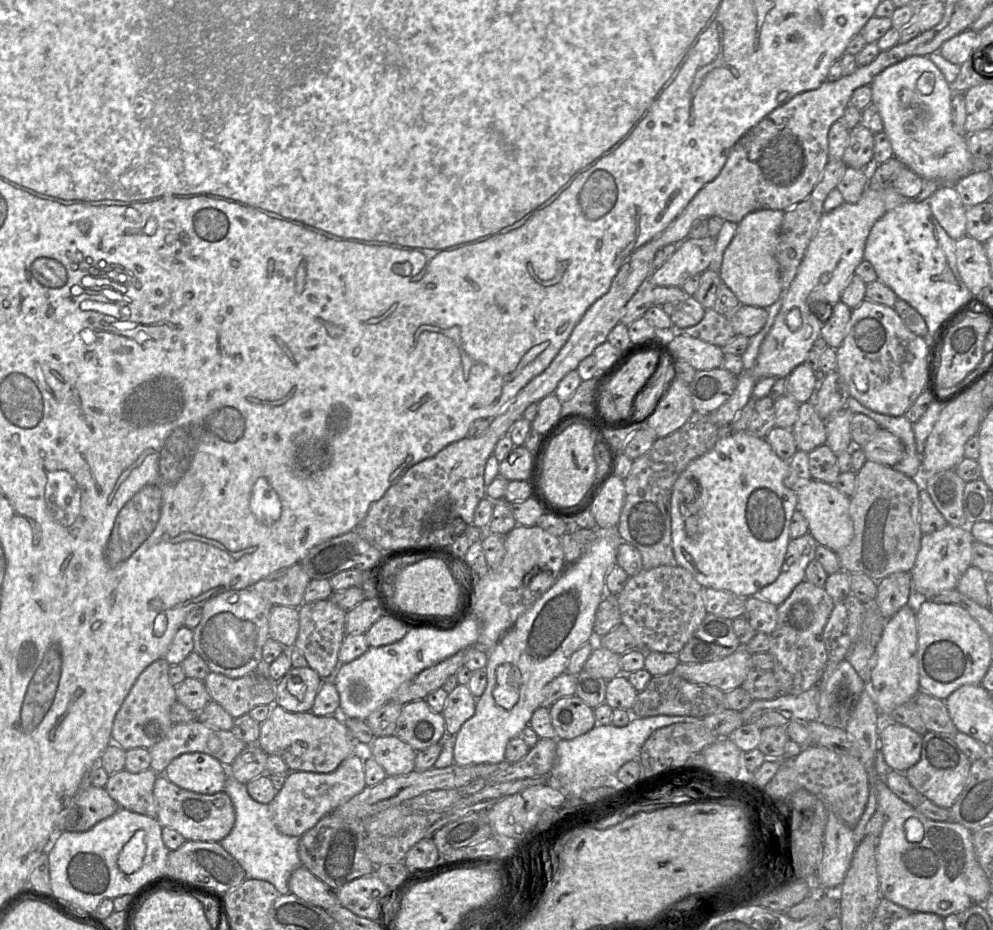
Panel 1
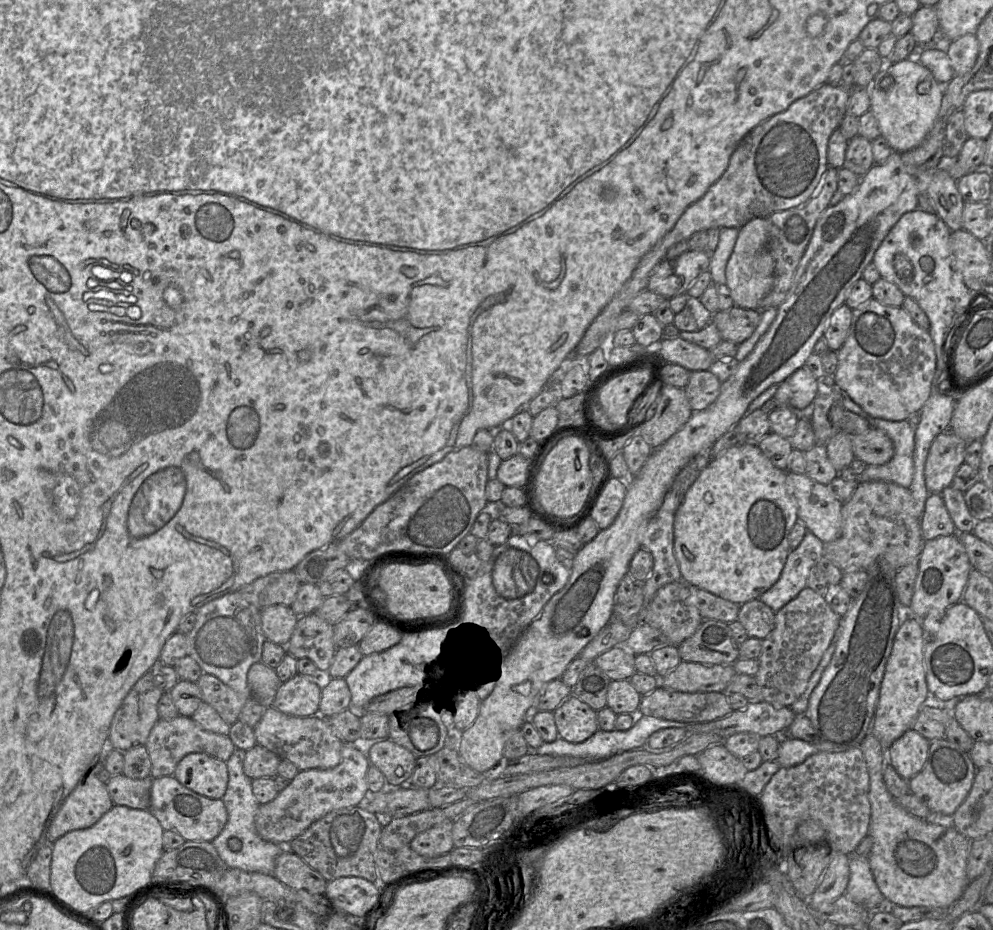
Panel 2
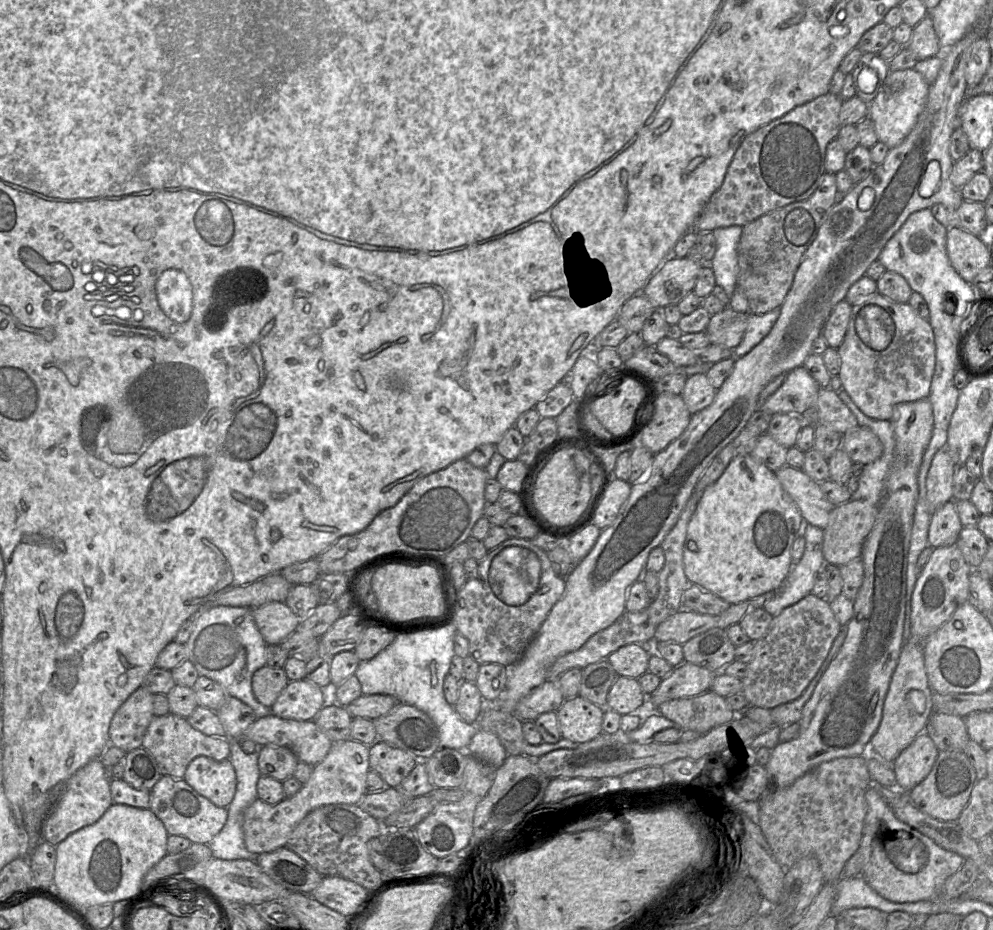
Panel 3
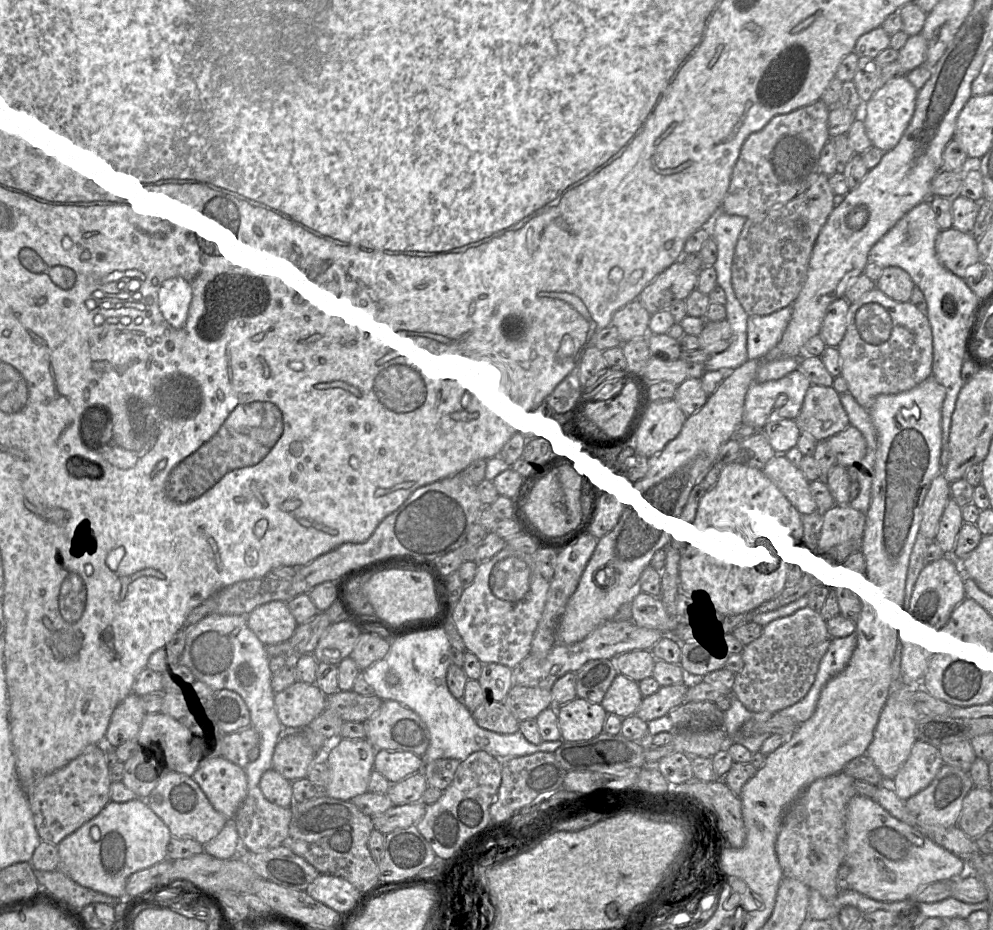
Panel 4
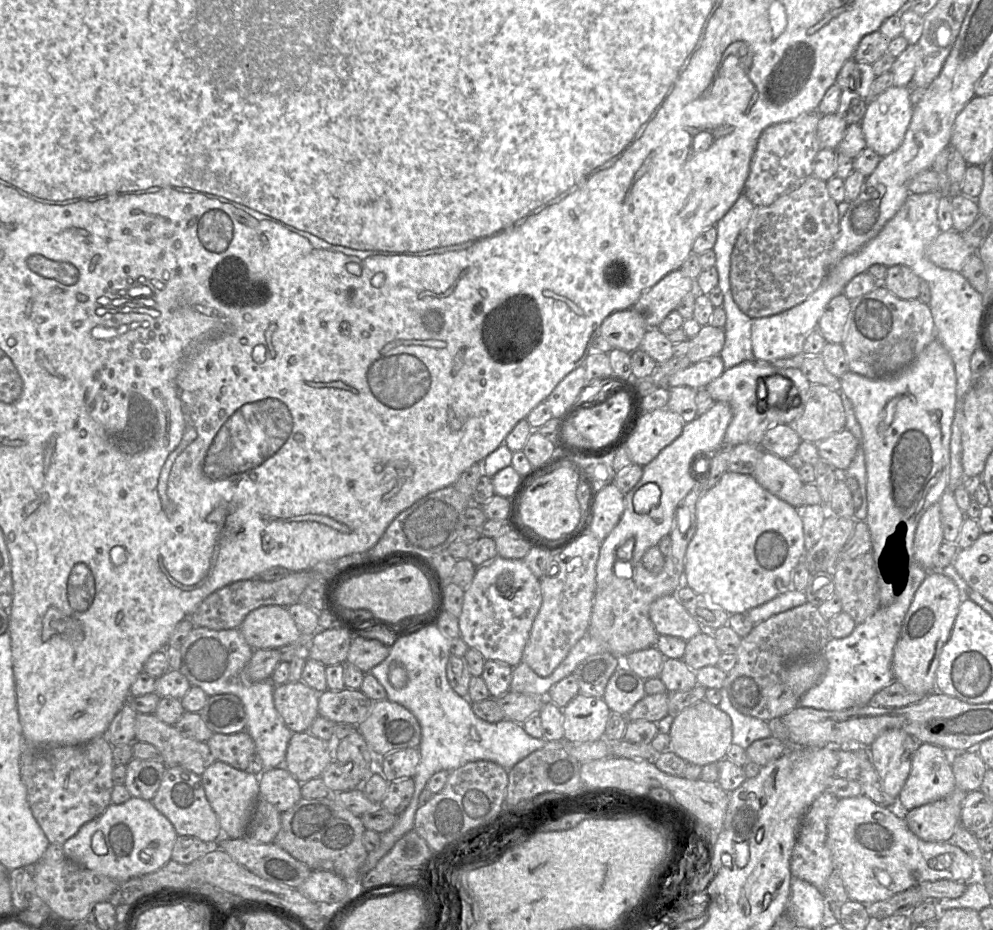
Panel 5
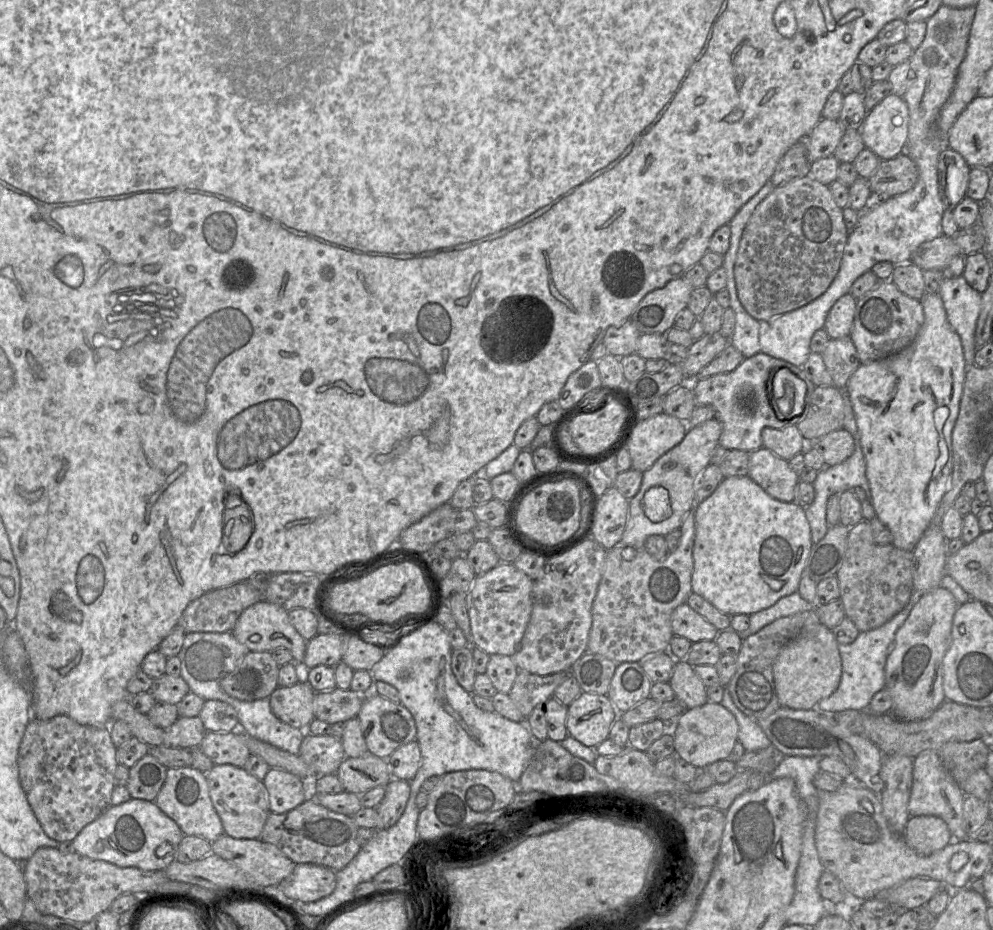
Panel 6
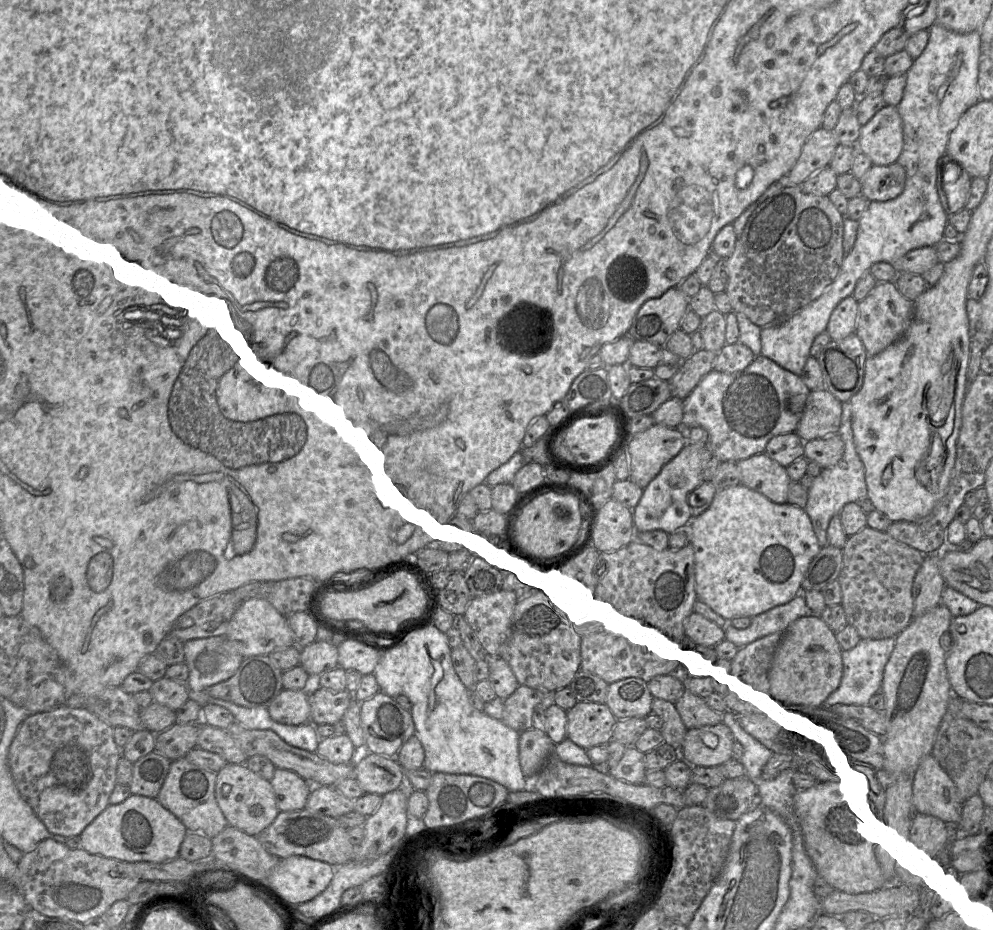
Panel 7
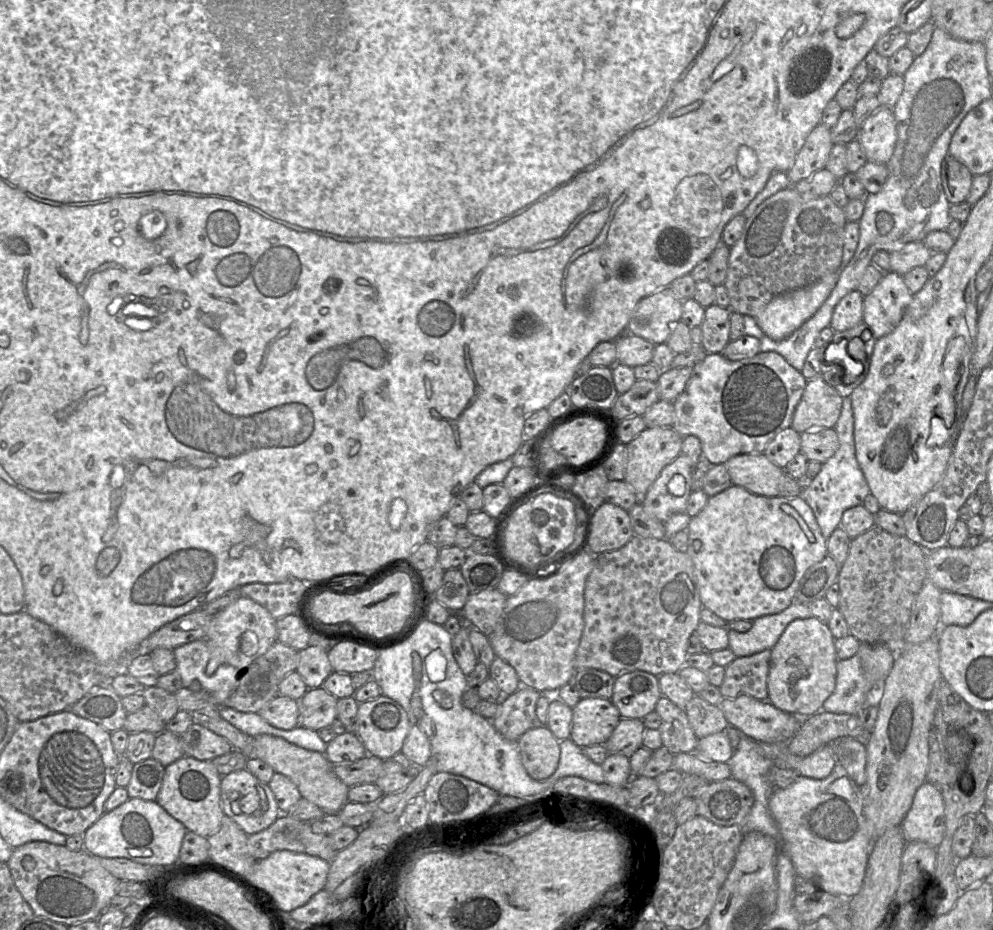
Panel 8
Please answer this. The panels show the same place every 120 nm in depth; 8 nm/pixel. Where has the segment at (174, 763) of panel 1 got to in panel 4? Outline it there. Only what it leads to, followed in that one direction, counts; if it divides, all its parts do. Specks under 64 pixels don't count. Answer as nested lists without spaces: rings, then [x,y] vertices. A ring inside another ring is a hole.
[[[219,756],[203,760],[193,779],[212,806],[233,821],[249,791],[245,769]]]

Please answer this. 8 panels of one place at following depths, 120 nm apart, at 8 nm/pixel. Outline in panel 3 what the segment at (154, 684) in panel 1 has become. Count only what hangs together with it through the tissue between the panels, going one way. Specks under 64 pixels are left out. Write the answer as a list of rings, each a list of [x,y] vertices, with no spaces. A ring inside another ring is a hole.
[[[144,686],[138,688],[116,711],[110,725],[110,745],[124,750],[126,753],[142,746],[146,731],[155,717],[153,695]]]

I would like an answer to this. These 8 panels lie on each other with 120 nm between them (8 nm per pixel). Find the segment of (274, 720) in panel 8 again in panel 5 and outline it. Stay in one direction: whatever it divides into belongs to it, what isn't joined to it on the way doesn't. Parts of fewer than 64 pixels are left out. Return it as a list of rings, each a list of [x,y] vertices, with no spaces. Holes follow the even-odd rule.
[[[302,680],[275,686],[275,707],[293,733],[310,731],[319,715],[319,694]]]

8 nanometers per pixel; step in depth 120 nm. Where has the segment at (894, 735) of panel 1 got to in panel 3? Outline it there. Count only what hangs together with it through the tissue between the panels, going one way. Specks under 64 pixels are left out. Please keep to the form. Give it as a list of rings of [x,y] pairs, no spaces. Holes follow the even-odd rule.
[[[925,732],[919,734],[892,763],[897,788],[909,792],[923,781],[931,771],[938,752]]]

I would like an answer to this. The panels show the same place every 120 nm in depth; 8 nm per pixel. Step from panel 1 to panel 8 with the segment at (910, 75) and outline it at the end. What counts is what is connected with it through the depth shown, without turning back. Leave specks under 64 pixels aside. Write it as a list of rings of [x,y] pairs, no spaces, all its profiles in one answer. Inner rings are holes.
[[[880,106],[859,128],[858,140],[870,162],[887,164],[897,142],[893,108]]]

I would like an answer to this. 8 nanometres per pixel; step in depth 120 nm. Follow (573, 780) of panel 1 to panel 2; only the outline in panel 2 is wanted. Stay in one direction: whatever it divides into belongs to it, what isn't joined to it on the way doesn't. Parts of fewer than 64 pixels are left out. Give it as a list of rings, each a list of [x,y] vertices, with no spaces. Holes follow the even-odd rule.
[[[636,715],[635,722],[633,726],[625,731],[603,731],[601,729],[598,729],[591,737],[589,737],[587,740],[581,743],[570,743],[560,737],[558,737],[553,742],[544,742],[542,745],[537,749],[531,749],[534,750],[535,753],[539,755],[551,755],[551,756],[573,756],[573,757],[579,757],[584,760],[591,760],[591,761],[597,761],[597,760],[603,760],[610,758],[616,754],[638,749],[641,747],[646,746],[646,742],[649,739],[649,737],[665,728],[683,728],[688,731],[688,734],[691,730],[692,724],[698,724],[698,723],[685,723],[685,722],[677,722],[677,721],[669,721],[661,718],[655,718],[651,716],[645,716],[645,715]]]

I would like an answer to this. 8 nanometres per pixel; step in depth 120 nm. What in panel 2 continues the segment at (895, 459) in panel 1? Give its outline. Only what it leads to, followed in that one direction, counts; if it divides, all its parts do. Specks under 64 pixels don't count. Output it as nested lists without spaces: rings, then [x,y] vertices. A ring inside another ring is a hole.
[[[875,428],[867,432],[851,436],[855,458],[868,466],[881,466],[888,463],[894,456],[894,444],[889,436]]]

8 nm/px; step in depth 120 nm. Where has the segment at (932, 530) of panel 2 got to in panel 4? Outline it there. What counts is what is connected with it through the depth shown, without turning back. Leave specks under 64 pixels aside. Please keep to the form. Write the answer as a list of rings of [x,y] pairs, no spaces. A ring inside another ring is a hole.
[[[950,497],[941,516],[937,534],[932,541],[942,549],[945,555],[953,553],[958,533],[964,523],[961,509]]]

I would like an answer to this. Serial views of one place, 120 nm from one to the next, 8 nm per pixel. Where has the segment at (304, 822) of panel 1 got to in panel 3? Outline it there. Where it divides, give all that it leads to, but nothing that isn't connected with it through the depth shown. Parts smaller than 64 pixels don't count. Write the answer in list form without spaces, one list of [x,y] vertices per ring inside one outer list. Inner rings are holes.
[[[351,739],[334,742],[325,759],[314,766],[310,779],[292,797],[277,804],[256,799],[244,812],[243,833],[246,848],[254,855],[287,846],[300,822],[315,809],[333,804],[358,804],[367,793],[369,746]]]

